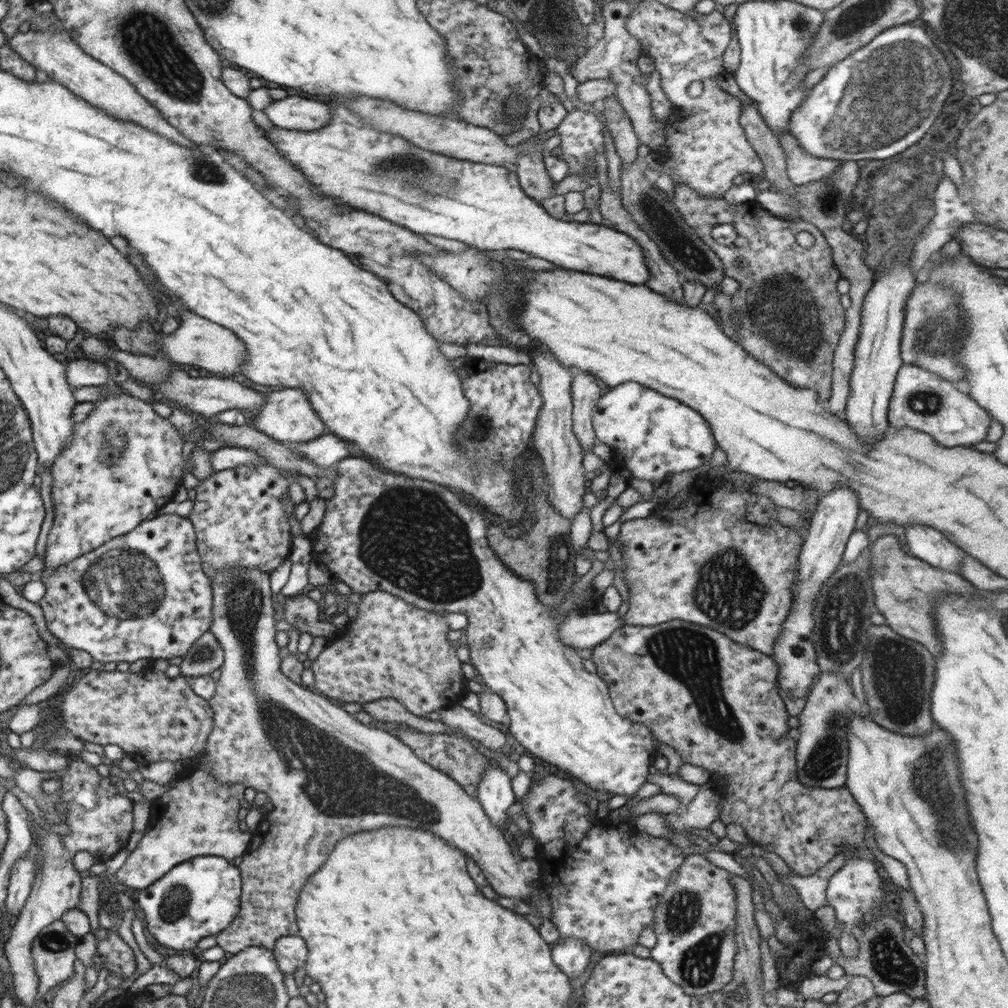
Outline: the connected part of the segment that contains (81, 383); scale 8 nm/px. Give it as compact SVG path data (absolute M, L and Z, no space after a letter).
M82 359L68 362L68 382L76 388L103 386L114 373L112 365L104 361Z

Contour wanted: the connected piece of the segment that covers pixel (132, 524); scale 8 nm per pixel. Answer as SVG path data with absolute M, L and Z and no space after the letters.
M123 388L118 393L108 391L94 402L94 410L84 422L75 423L75 436L51 466L52 504L54 524L48 535L44 569L58 569L60 565L80 558L83 554L106 544L111 538L138 528L150 512L166 505L174 496L184 476L182 438L174 423L154 414L154 407L133 397Z

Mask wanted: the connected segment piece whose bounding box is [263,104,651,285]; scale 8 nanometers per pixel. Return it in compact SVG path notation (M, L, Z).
M328 106L333 110L332 118L330 124L322 130L296 132L282 130L280 127L270 131L263 130L283 157L296 165L317 191L325 197L332 197L338 205L350 205L353 209L406 227L412 233L457 240L480 251L496 250L504 253L507 249L514 249L547 260L560 268L595 274L632 285L645 285L651 277L651 270L642 254L642 246L636 245L636 240L612 227L554 218L522 190L517 173L508 171L502 165L460 160L424 150L401 136L376 130L345 106Z

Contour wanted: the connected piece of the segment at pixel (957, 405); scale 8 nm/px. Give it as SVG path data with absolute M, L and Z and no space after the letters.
M903 365L897 372L887 419L891 428L915 428L929 434L946 448L968 446L982 442L991 425L991 416L974 398L949 380L914 365Z

